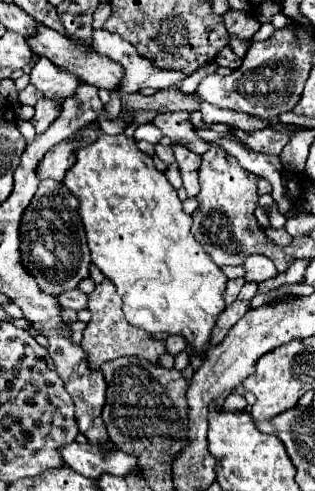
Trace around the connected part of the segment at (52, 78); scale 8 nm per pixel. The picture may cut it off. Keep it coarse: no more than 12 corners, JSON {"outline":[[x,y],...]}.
{"outline":[[40,58],[30,70],[30,84],[46,98],[68,98],[76,76]]}

